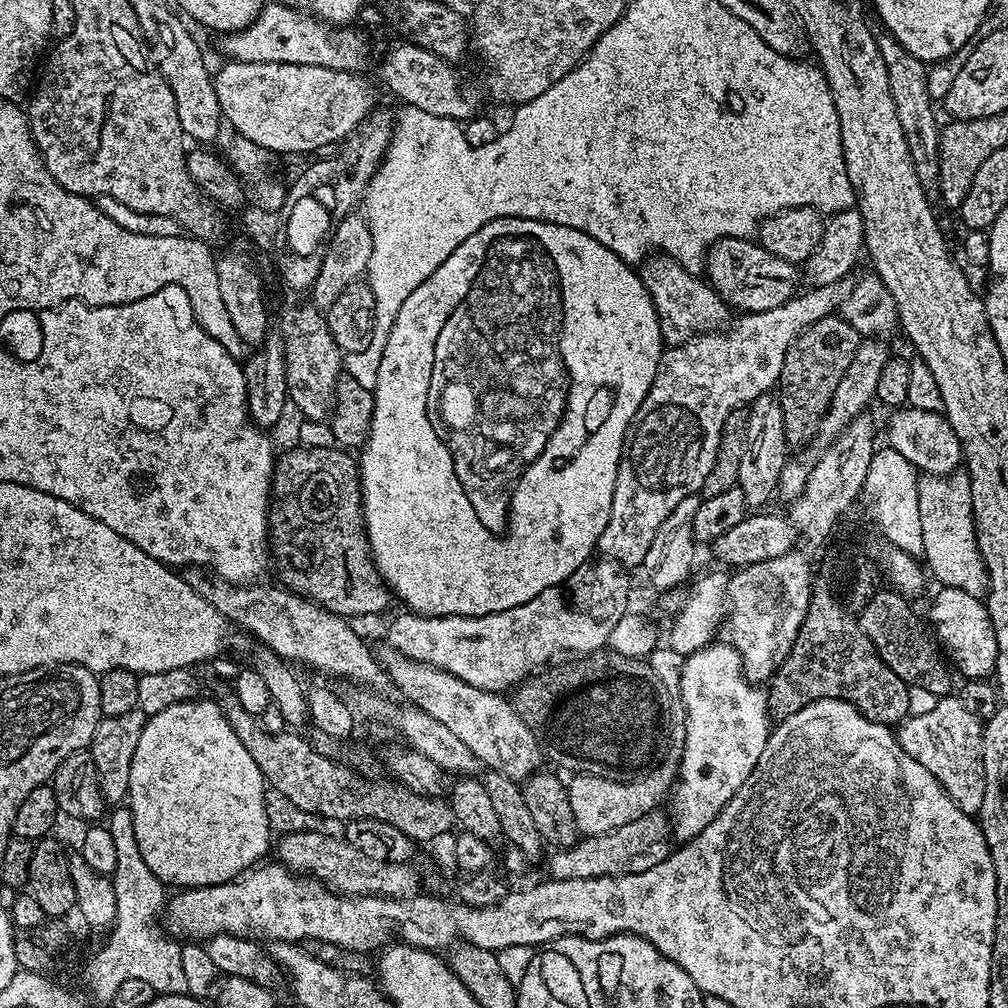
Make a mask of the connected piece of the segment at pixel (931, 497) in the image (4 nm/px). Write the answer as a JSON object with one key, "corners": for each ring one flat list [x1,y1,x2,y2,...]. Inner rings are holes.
{"corners":[[924,474,919,477,918,505,922,518,922,535,926,568,941,581,945,588,966,590,978,597,985,595,988,587,988,571,976,545,976,531,972,521,972,494,967,490,956,492,952,478]]}

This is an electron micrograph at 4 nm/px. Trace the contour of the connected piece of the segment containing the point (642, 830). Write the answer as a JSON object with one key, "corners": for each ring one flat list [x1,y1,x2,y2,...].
{"corners":[[663,811,647,812,644,816,634,818,634,822,626,822,626,826,618,826,618,830,610,830,606,834,584,836,570,848,561,848,551,853,548,860,547,875,553,880,569,880,570,878,606,878,607,876,625,876,626,874,642,874,642,870,650,870,650,866,658,866,670,854,670,820]]}

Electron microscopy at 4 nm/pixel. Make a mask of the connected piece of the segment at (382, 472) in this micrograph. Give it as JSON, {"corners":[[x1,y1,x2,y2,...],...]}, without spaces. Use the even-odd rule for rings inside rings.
{"corners":[[498,218,486,226,482,226,430,278,402,302,402,310,398,310,398,318,394,318,394,326,388,335,386,346,382,350,382,362,378,366,378,382,375,386,376,397,374,398,374,418,368,440,364,443,358,456,360,465,361,494,364,505,364,528,368,532,368,545,372,551,372,560,380,571,380,577,388,585,393,597,404,603,405,609,411,610,417,616,486,616,498,614,502,610,514,610,514,606,522,606,522,602,530,602,542,590,550,586,560,584,574,570,587,564,597,547,602,530,606,530,606,522,610,518,610,506,614,498,614,482,618,478,618,466,620,465,620,453,624,451,624,440,628,436,628,428,632,424,634,414,638,414,638,406,642,406,642,398,650,390,650,386,656,377,656,371,660,368,660,357,664,354,666,345,660,327,658,316,654,310,654,304,640,275,634,271,633,265,627,264,621,256,614,254,614,250,606,250,590,234,582,234,582,230,574,230,570,226,558,226,547,224,541,220,523,220,522,218]]}

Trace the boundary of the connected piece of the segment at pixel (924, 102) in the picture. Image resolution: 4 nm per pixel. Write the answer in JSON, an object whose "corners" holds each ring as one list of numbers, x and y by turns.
{"corners":[[875,29,874,34,878,52,882,55,882,62,886,62,886,78,890,78,890,94,898,110,898,122,902,122,902,134,912,155,918,182,922,182,925,190,939,189,940,128,938,123,936,124,936,112,932,109,933,98,928,93,928,68,925,61,914,58,914,54,910,54,885,29]]}

